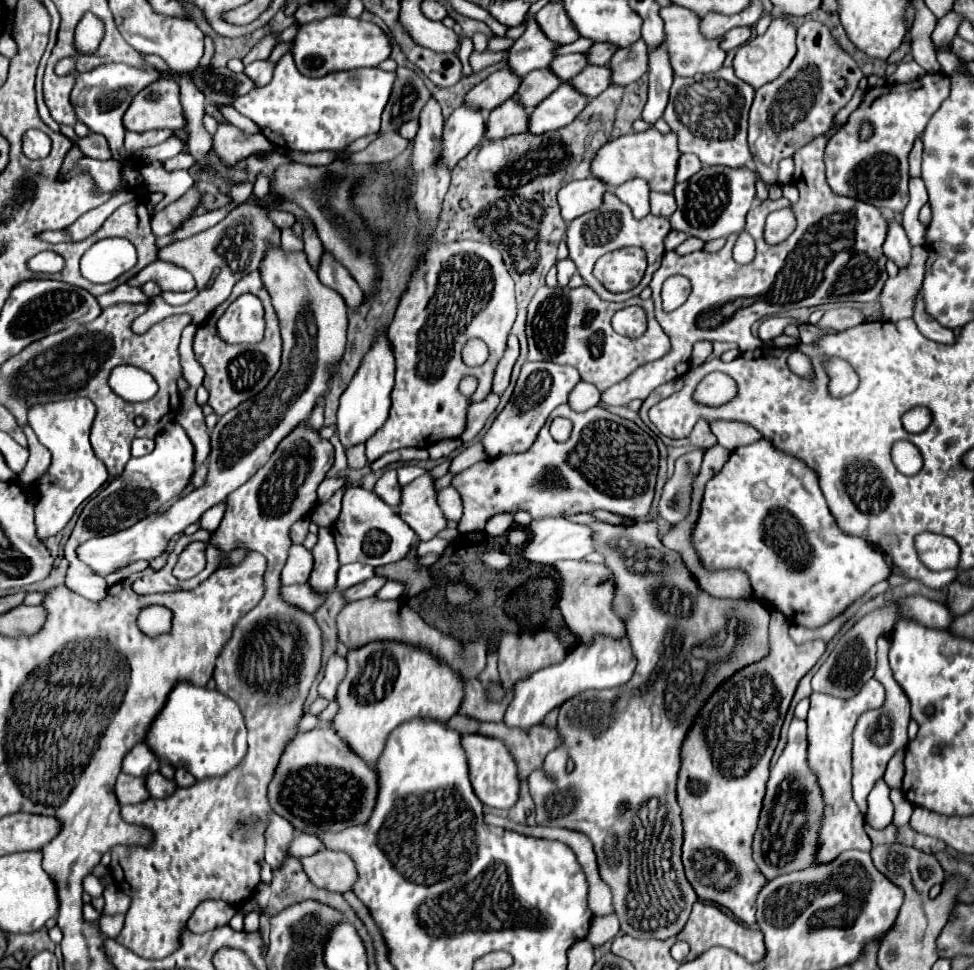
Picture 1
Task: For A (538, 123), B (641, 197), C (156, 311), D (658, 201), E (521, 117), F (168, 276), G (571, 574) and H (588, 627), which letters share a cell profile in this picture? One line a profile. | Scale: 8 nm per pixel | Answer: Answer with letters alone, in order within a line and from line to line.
A
B
C
D
E
F
G H

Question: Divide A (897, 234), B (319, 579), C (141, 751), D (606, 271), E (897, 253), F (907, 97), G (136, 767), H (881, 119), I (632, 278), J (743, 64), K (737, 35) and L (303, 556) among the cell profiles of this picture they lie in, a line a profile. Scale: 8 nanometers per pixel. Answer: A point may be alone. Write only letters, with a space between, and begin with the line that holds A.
A E
B
C G
D I
F H
J
K
L

